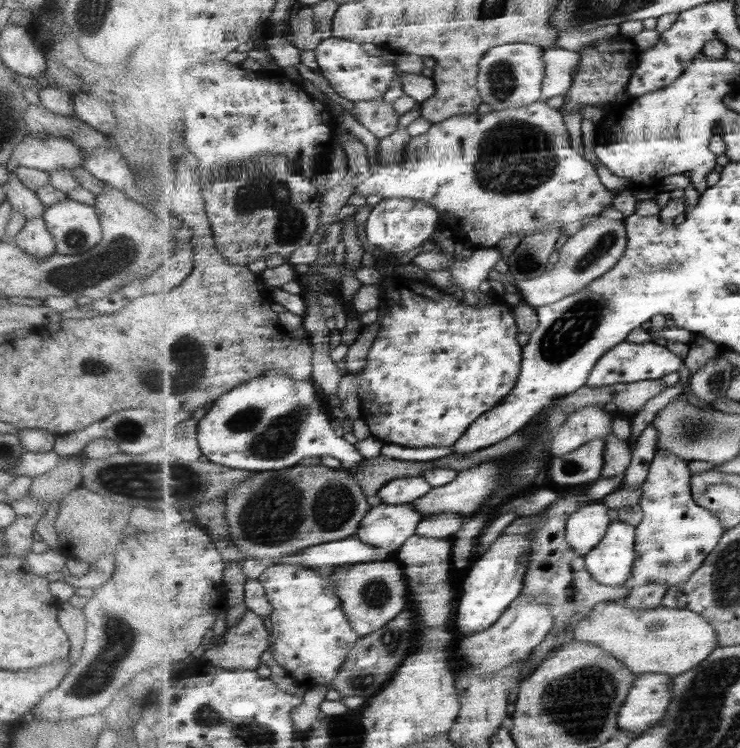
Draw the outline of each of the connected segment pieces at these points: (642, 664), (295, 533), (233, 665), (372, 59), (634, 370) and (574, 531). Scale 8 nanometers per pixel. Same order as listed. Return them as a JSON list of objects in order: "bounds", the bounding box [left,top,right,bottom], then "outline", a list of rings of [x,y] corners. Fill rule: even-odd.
[{"bounds":[573,602,719,676],"outline":[[[623,602],[607,603],[585,615],[575,627],[573,640],[593,642],[620,659],[638,676],[647,673],[685,674],[719,648],[715,627],[705,615],[689,609],[663,606],[635,609]]]},{"bounds":[226,466,372,562],"outline":[[[293,466],[287,470],[277,472],[263,472],[247,478],[230,490],[226,495],[226,514],[229,523],[229,535],[237,549],[245,553],[245,558],[263,560],[268,558],[271,562],[281,562],[285,557],[299,553],[300,550],[345,540],[354,536],[361,529],[361,521],[372,510],[367,502],[367,496],[361,489],[361,485],[345,469],[331,469],[327,466]]]},{"bounds":[203,610,269,670],"outline":[[[247,610],[240,621],[223,635],[224,643],[203,652],[205,660],[225,670],[257,670],[263,652],[269,650],[269,631],[263,619]]]},{"bounds":[315,38,397,104],"outline":[[[325,38],[316,45],[315,54],[323,76],[332,89],[353,104],[384,97],[392,87],[395,69],[397,69],[395,64],[378,56],[369,56],[363,50],[361,43],[345,38]]]},{"bounds":[587,342,685,387],"outline":[[[621,342],[617,344],[613,350],[609,350],[605,356],[601,356],[599,361],[595,362],[595,368],[589,374],[587,385],[589,387],[606,387],[617,383],[633,383],[645,380],[660,380],[671,374],[681,370],[681,366],[685,364],[685,360],[681,355],[673,353],[666,345],[659,345],[653,342],[645,342],[645,344],[631,344],[630,342]]]},{"bounds":[567,502,612,554],"outline":[[[603,502],[587,504],[569,517],[567,538],[577,554],[589,554],[604,540],[612,522],[607,510]]]}]

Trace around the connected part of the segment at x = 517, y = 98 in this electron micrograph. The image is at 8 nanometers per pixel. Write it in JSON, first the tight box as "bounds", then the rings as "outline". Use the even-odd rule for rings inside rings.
{"bounds":[478,42,545,112],"outline":[[[515,42],[515,44],[499,45],[484,54],[480,64],[478,88],[482,104],[487,104],[492,112],[507,110],[507,108],[521,108],[542,102],[542,86],[545,80],[545,50],[543,46],[529,44],[529,42]]]}

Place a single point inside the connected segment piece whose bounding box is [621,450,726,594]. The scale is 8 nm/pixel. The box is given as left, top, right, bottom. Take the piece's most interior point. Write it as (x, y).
(676, 534)

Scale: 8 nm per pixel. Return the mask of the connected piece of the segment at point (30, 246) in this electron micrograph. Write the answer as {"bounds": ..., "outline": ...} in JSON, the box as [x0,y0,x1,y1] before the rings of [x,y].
{"bounds":[13,217,55,259],"outline":[[[43,217],[26,219],[23,228],[13,237],[14,245],[23,249],[27,255],[41,259],[55,252],[53,238],[45,228]]]}

